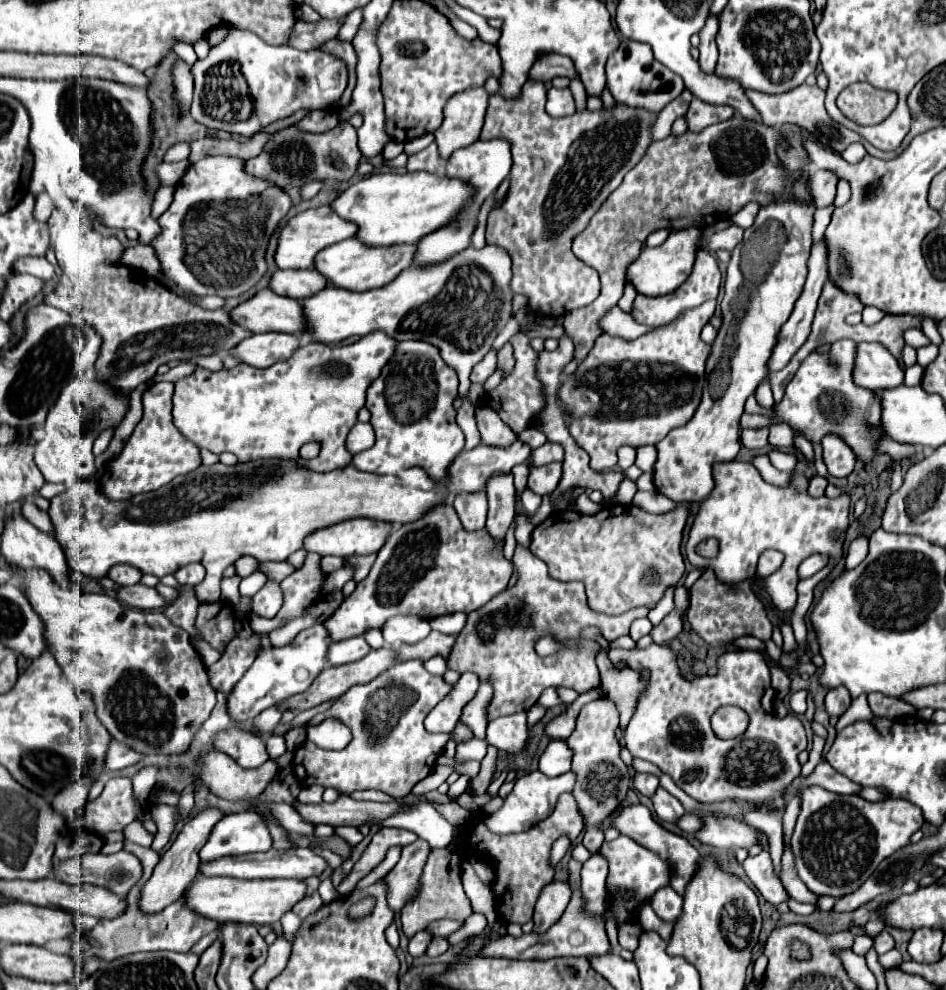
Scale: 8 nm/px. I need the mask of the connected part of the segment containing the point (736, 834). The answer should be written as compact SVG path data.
M703 817L705 827L695 835L701 843L707 843L711 847L719 849L737 849L737 847L753 847L761 845L759 841L759 829L749 827L739 821L731 819L715 819L715 817Z

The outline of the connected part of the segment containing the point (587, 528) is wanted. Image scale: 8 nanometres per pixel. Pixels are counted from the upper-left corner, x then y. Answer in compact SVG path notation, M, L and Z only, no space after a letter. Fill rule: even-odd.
M615 505L599 511L597 515L581 515L575 511L551 513L533 531L531 553L537 555L549 567L549 577L557 581L581 581L587 589L587 605L597 613L623 615L635 607L657 607L669 587L675 587L685 575L685 563L681 555L683 529L689 517L687 507L675 507L667 513L647 513L637 505Z

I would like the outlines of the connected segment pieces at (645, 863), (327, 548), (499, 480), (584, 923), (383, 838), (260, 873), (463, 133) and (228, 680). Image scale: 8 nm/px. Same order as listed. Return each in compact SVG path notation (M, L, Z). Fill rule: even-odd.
M617 837L615 841L605 841L599 849L599 855L603 855L609 863L609 877L607 877L607 892L613 899L611 900L607 912L606 918L617 915L617 927L623 923L630 922L633 919L636 907L636 918L639 917L641 908L643 905L649 902L651 895L669 885L669 867L667 867L667 861L663 857L659 857L657 853L653 851L647 851L645 847L637 845L631 837ZM620 890L632 890L635 891L635 897L629 901L623 901ZM615 913L615 915L613 915Z
M351 519L327 529L315 531L305 539L305 549L319 555L351 557L379 553L393 531L391 523L375 519Z
M495 475L487 483L487 499L489 499L489 515L487 515L487 531L491 531L493 539L505 539L513 517L515 517L515 487L513 475Z
M573 891L571 903L565 909L563 917L547 933L543 933L543 935L529 933L529 935L523 935L519 939L507 935L499 941L489 941L481 953L485 957L507 957L507 959L551 959L551 957L565 957L565 955L593 957L593 955L609 953L609 939L605 933L605 921L599 917L591 917L591 915L583 913L581 905L583 905L581 893Z
M381 827L371 843L365 847L363 855L359 857L359 861L353 865L353 871L343 879L343 883L337 887L337 891L341 895L349 895L353 891L353 887L357 885L359 879L363 879L365 871L371 871L373 867L377 867L377 861L385 859L385 853L391 845L409 845L415 841L416 835L407 829L389 829L389 827Z
M287 849L287 851L267 851L267 853L255 853L255 855L237 855L237 857L223 857L215 859L211 863L201 863L199 873L205 877L225 875L225 877L237 877L237 879L277 879L277 877L293 877L293 879L307 879L311 875L321 875L327 871L329 865L323 857L315 855L311 849Z
M483 85L461 91L447 101L447 107L443 109L445 119L441 127L433 131L443 159L449 159L455 149L467 147L479 139L483 117L487 113L487 103L489 93Z
M253 633L251 635L251 641L249 639L233 639L223 657L207 667L209 671L209 679L211 679L211 685L215 691L221 691L221 693L229 693L235 683L245 675L245 671L251 667L251 663L255 661L255 645L259 645L259 635Z

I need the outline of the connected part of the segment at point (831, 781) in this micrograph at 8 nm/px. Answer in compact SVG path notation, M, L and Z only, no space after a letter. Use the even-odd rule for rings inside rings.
M821 761L807 779L797 777L793 781L793 785L787 789L787 797L791 797L797 789L805 789L809 785L819 785L819 787L823 787L827 791L841 793L841 795L859 795L859 791L861 791L861 785L857 785L851 779L847 779L845 775L837 773L827 761Z

